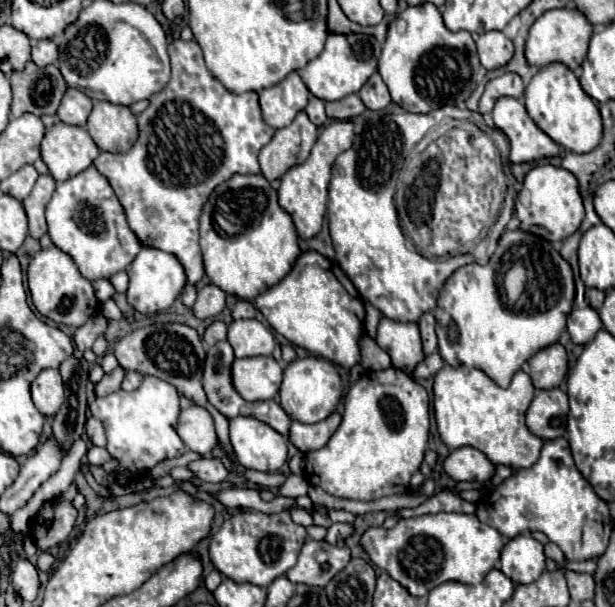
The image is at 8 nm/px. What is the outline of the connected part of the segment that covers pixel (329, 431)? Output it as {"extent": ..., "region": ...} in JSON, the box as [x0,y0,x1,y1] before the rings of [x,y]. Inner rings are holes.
{"extent":[290,412,342,452],"region":[[[338,412],[330,414],[326,420],[316,422],[316,424],[302,424],[302,422],[292,422],[290,426],[290,442],[300,450],[300,452],[310,452],[324,448],[330,436],[336,432],[338,424],[342,422],[342,416]]]}

